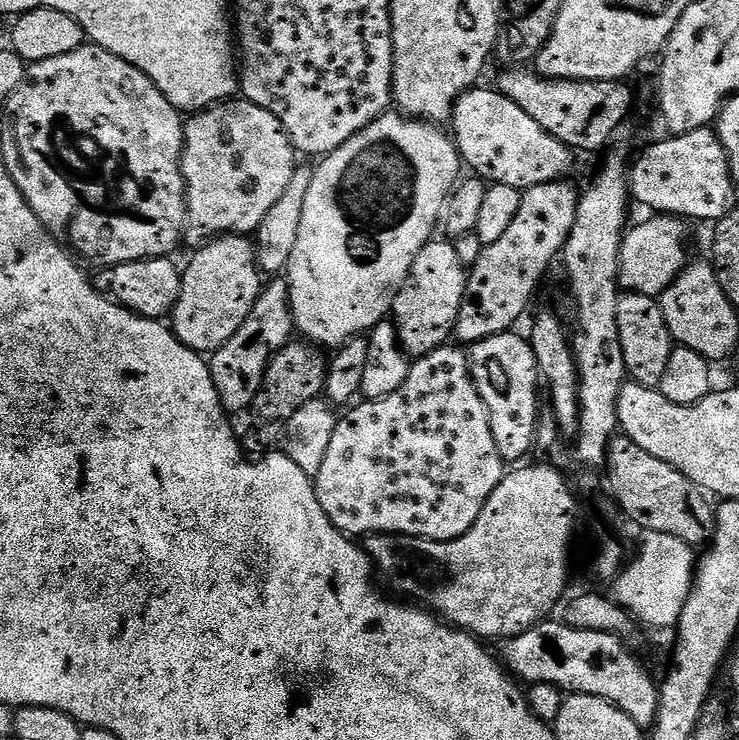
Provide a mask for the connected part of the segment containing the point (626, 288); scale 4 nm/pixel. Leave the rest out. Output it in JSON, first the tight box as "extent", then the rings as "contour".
{"extent":[620,214,690,298],"contour":[[[656,214],[651,218],[653,220],[644,220],[641,224],[633,223],[624,233],[624,241],[620,247],[620,287],[625,293],[637,292],[643,296],[659,298],[679,278],[689,263],[690,257],[684,249],[686,224],[683,219],[663,214]]]}

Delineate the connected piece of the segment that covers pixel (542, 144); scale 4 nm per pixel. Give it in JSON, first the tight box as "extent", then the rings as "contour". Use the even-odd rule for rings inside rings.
{"extent":[450,87,573,190],"contour":[[[495,87],[484,88],[481,92],[476,91],[463,92],[456,99],[456,103],[452,106],[450,132],[455,139],[456,148],[460,152],[461,161],[467,167],[469,164],[477,172],[473,173],[481,181],[491,181],[492,184],[514,186],[523,190],[569,175],[567,172],[572,168],[573,149],[558,138],[554,138],[546,130],[542,130],[542,126],[538,126],[538,122],[534,122],[534,118],[530,118],[530,114],[526,114],[526,110],[522,110],[522,106],[510,102],[510,98],[506,98]]]}

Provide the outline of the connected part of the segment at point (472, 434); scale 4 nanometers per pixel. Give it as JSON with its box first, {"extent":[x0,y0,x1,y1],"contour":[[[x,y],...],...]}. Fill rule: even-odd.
{"extent":[314,346,506,540],"contour":[[[445,346],[413,359],[406,374],[406,382],[402,382],[402,386],[398,386],[394,394],[386,394],[386,398],[357,403],[345,411],[349,411],[345,416],[341,415],[337,419],[334,434],[326,446],[326,458],[322,458],[322,466],[314,473],[314,483],[316,497],[322,510],[326,510],[326,518],[330,518],[330,522],[339,532],[352,538],[367,538],[373,534],[383,534],[386,536],[418,536],[422,540],[456,540],[472,529],[478,514],[482,514],[490,494],[498,487],[501,480],[505,479],[506,462],[498,454],[498,446],[494,446],[490,414],[486,410],[486,402],[482,402],[478,394],[476,383],[472,380],[469,353],[463,347],[452,347]]]}

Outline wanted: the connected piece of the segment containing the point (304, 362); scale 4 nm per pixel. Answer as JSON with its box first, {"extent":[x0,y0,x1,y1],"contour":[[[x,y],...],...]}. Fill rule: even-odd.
{"extent":[254,342,330,424],"contour":[[[290,342],[272,355],[260,393],[256,395],[254,413],[268,424],[276,424],[284,419],[287,421],[296,415],[298,406],[317,399],[325,391],[330,367],[330,362],[322,362],[325,353],[312,342],[296,343]]]}

